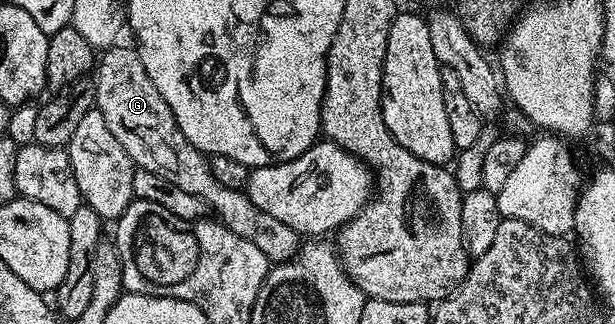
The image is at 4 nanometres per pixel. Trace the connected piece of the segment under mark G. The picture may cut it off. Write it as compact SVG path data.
M123 47L106 49L98 57L98 68L93 76L95 107L105 114L105 122L113 138L125 146L125 154L129 154L136 168L144 168L165 178L165 182L173 182L173 186L181 186L181 190L193 194L206 207L208 204L216 212L212 213L220 224L233 230L237 238L253 242L253 246L257 246L272 265L292 260L301 247L299 233L278 218L265 214L265 210L253 206L246 191L229 190L229 186L221 186L221 182L213 178L208 157L193 147L185 134L181 134L173 118L173 110L169 110L169 102L165 102L157 86L153 86L153 78L149 78L145 71L145 62L141 62L138 51L134 47Z

